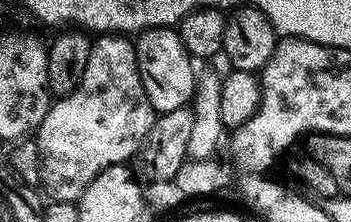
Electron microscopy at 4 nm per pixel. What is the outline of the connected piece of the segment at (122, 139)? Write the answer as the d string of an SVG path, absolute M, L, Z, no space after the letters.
M100 36L95 39L90 52L90 64L82 84L70 95L53 105L38 131L40 154L44 157L44 186L58 202L79 203L84 193L104 172L115 166L128 166L144 150L144 145L153 137L157 115L146 99L146 88L139 75L135 45L124 36Z

